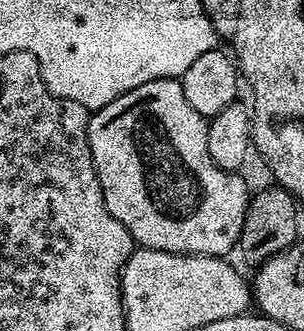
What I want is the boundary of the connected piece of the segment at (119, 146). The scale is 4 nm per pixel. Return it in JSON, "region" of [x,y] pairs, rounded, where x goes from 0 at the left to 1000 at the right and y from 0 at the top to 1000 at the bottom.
{"region":[[[520,236],[490,242],[490,254],[464,254],[345,314],[345,326],[309,335],[286,363],[286,432],[293,459],[306,471],[306,508],[319,520],[319,544],[332,556],[332,580],[345,592],[345,631],[431,707],[434,734],[454,737],[477,755],[526,755],[559,767],[701,767],[747,773],[783,746],[793,689],[806,677],[806,640],[819,607],[819,571],[813,550],[786,520],[727,514],[714,495],[701,495],[701,471],[688,471],[688,435],[681,432],[684,360],[645,338],[622,302],[609,302],[599,245],[586,236]]]}

